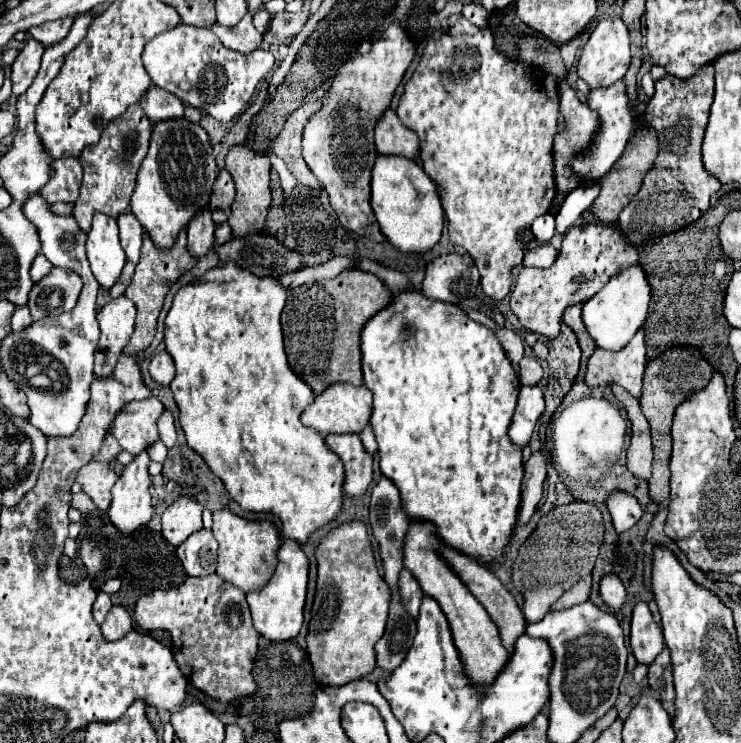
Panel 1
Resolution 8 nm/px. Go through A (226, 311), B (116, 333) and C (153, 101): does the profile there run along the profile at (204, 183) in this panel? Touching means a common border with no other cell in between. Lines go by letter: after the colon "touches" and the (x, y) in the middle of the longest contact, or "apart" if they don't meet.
A: apart
B: apart
C: touches (168, 119)

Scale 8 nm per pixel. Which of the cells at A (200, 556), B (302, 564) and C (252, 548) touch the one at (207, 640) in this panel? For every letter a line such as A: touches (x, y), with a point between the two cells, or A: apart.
A: touches (201, 576)
B: touches (251, 616)
C: touches (230, 583)

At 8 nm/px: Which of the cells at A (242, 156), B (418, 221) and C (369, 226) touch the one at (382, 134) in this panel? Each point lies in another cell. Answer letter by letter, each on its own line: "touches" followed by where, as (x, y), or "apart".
A: apart
B: touches (397, 156)
C: touches (374, 132)

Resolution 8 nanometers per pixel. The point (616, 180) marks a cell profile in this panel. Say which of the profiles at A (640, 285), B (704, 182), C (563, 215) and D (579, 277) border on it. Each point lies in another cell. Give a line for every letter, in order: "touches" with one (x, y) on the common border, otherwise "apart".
A: apart
B: touches (648, 167)
C: touches (597, 194)
D: touches (606, 223)

